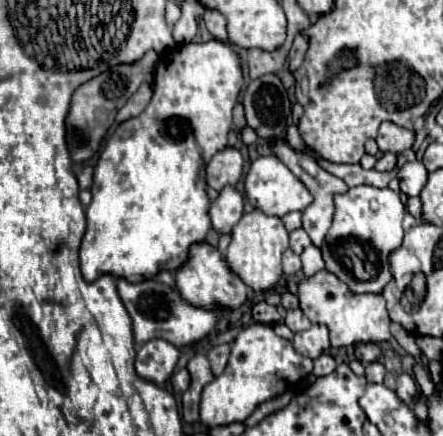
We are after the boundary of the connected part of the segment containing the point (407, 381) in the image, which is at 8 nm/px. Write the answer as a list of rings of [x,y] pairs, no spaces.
[[[400,374],[398,376],[398,388],[396,388],[396,394],[402,402],[410,404],[410,402],[416,402],[418,400],[418,386],[416,386],[416,380],[408,374]]]

